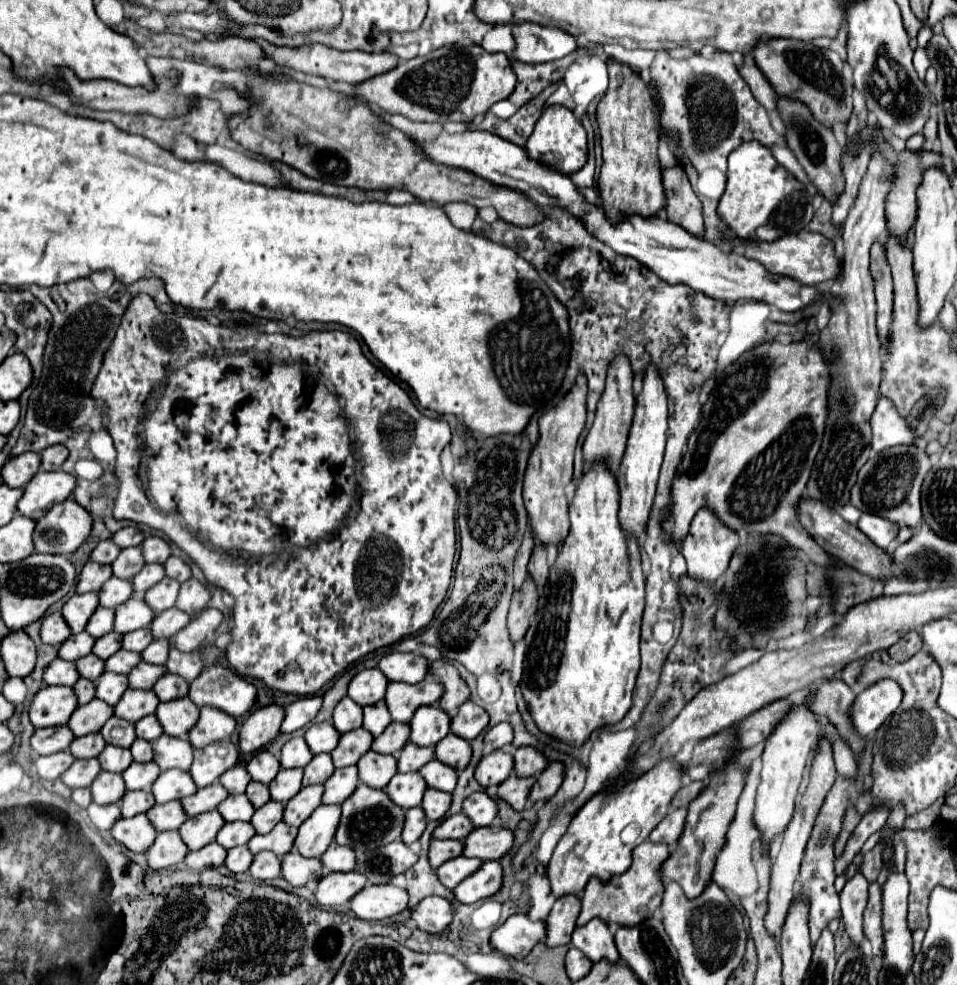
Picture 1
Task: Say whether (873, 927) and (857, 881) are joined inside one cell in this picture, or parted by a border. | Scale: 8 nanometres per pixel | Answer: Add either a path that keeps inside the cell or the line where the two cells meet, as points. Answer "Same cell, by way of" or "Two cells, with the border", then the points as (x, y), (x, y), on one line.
Two cells, with the border (866, 943), (863, 931), (863, 915), (865, 909), (867, 908), (867, 903), (869, 902), (868, 888), (870, 882)

